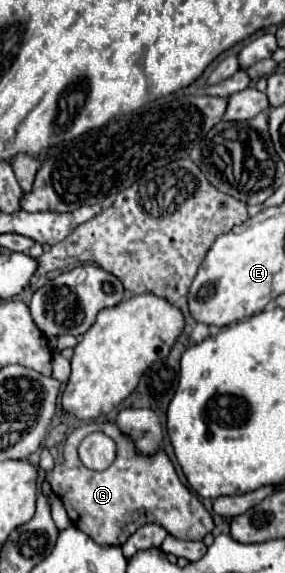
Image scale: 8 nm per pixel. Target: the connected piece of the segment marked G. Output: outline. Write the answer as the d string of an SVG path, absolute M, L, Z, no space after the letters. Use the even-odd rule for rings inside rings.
M115 421L87 423L75 429L65 441L63 459L65 461L49 473L49 483L55 495L63 501L71 523L89 537L93 537L93 541L97 541L99 545L121 547L139 527L147 523L157 523L165 527L169 535L187 541L201 541L207 533L213 531L213 515L201 503L199 519L199 499L191 495L191 491L179 481L167 453L159 449L153 455L141 455L133 439L123 435ZM93 431L101 431L117 443L117 457L105 471L87 469L77 455L77 447L83 441L83 437Z

